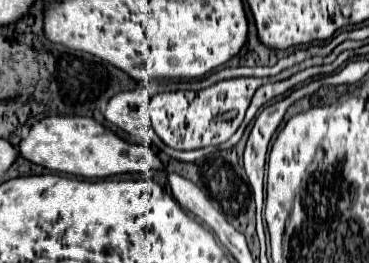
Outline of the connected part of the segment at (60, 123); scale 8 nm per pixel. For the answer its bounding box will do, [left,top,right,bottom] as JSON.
[17,117,161,179]

